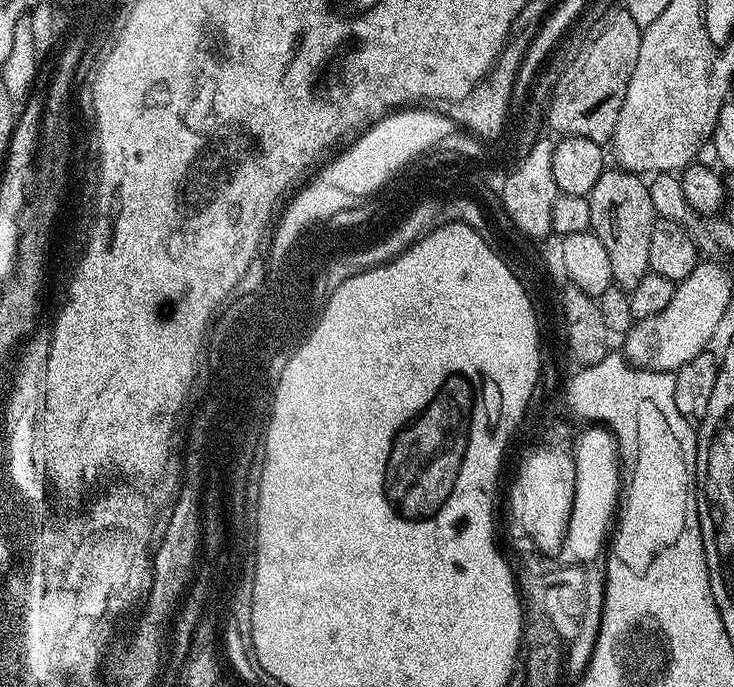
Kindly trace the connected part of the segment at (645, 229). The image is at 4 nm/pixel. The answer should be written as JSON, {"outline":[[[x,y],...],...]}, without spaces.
{"outline":[[[612,166],[600,175],[598,182],[594,182],[594,190],[587,197],[592,223],[590,231],[602,246],[606,246],[612,283],[630,293],[650,270],[650,234],[658,217],[650,198],[649,181],[643,175]]]}

